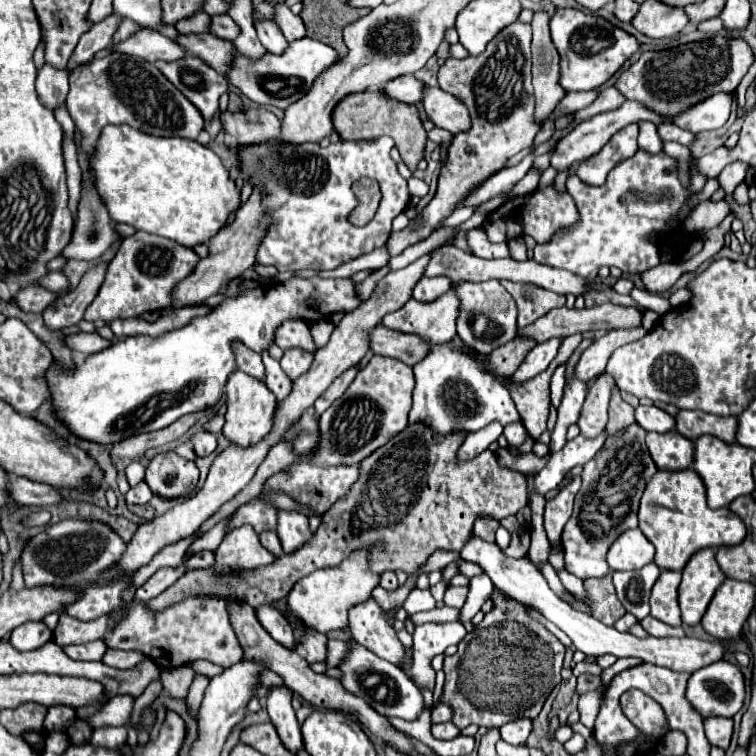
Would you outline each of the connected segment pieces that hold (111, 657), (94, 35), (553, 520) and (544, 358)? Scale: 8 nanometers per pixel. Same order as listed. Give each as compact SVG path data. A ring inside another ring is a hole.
M108 649L102 658L102 662L108 666L125 670L134 667L146 658L143 653L139 653L138 651Z
M112 13L104 21L96 23L90 31L86 31L80 37L80 41L78 41L74 53L72 53L70 61L68 61L68 71L72 71L74 67L78 67L82 63L88 63L98 51L106 49L112 43L112 37L114 37L114 33L118 29L118 21L120 21L120 17L116 13Z
M576 477L572 483L568 483L552 501L546 503L544 527L546 527L550 543L556 543L556 545L560 543L560 533L562 533L566 521L570 519L572 503L574 503L578 489L580 489L580 477Z
M548 339L548 341L544 341L544 343L538 343L538 345L526 355L526 359L524 359L522 365L518 367L518 371L512 375L512 383L522 385L522 383L526 383L528 379L532 379L532 377L536 377L538 373L542 373L542 371L550 365L550 361L556 357L556 351L558 351L560 343L562 343L562 339Z

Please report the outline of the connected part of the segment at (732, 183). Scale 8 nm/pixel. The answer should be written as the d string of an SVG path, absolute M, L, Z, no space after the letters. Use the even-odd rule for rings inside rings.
M740 161L726 165L726 169L718 175L718 185L720 185L720 189L724 189L726 195L732 193L732 191L736 189L736 185L746 179L746 171L748 171L748 165L742 165Z

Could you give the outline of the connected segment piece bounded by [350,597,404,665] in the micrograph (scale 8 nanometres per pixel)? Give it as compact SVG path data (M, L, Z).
M374 597L366 599L364 605L354 605L354 609L350 609L350 633L360 645L394 665L404 657L404 645L398 641L394 627L386 621L384 611Z

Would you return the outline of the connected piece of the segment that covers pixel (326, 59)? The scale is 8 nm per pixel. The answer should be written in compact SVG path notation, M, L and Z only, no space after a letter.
M302 37L302 39L288 43L286 53L282 53L282 55L264 53L258 59L250 59L236 51L234 65L230 65L230 73L226 73L226 77L248 99L262 103L262 105L274 105L274 107L286 109L290 103L304 97L306 91L310 89L312 81L324 69L328 69L336 59L338 59L338 53L330 45L324 45L322 41L314 41L310 37Z

